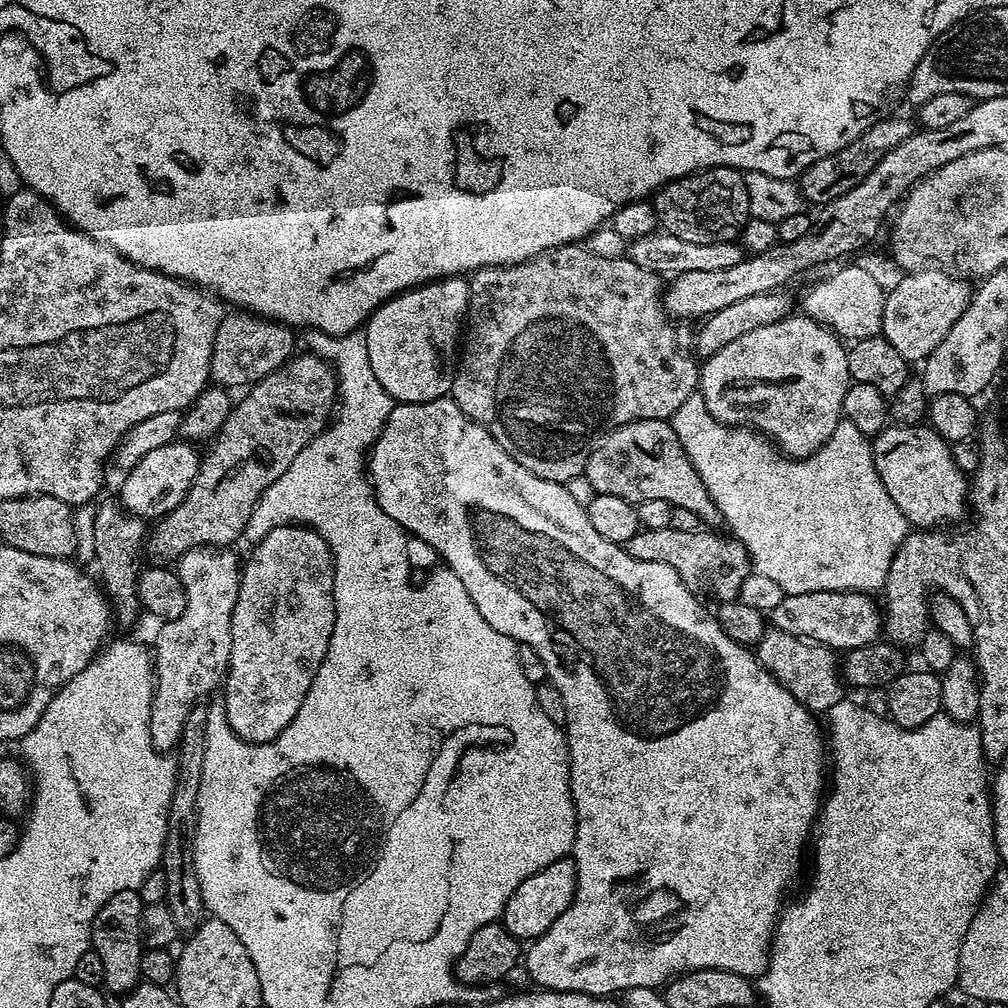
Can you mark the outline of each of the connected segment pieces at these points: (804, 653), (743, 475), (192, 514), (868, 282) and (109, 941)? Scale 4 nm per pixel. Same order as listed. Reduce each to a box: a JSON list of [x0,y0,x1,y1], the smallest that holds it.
[[754,627,846,714],[670,394,910,594],[146,354,338,562],[802,264,885,341],[91,890,144,994]]

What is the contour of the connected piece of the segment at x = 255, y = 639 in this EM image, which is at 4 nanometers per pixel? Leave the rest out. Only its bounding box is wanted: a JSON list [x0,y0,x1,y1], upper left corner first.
[222,524,336,744]

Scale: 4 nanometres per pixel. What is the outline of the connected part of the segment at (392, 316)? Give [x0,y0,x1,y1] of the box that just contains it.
[363,276,468,404]

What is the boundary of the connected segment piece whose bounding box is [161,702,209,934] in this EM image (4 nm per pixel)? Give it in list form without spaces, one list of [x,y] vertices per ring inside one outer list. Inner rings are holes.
[[[196,704],[187,715],[186,725],[176,747],[176,780],[171,795],[170,810],[167,811],[166,842],[163,843],[161,869],[166,874],[165,904],[174,917],[181,933],[191,933],[204,919],[206,909],[201,896],[193,850],[196,842],[197,798],[201,789],[202,763],[205,761],[206,729],[209,722],[209,707]]]

